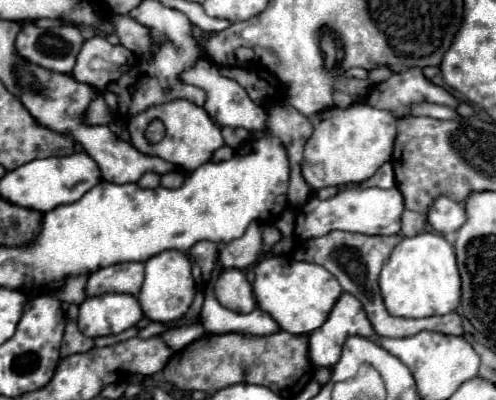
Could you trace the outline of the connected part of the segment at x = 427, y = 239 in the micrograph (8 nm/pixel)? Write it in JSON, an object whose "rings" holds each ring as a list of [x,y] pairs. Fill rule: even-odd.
{"rings":[[[423,232],[413,238],[403,238],[385,262],[379,286],[391,316],[427,318],[435,314],[449,314],[461,302],[461,276],[455,248],[437,232]]]}

